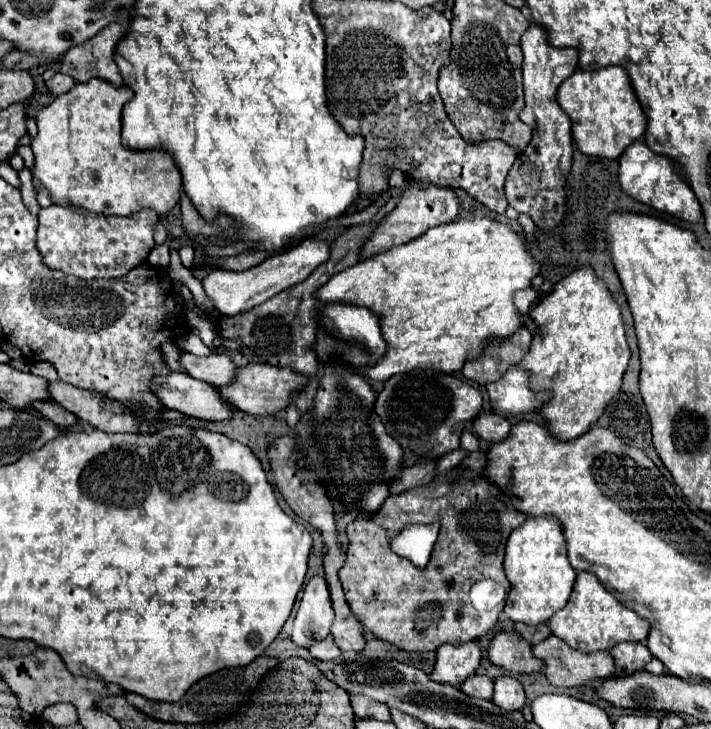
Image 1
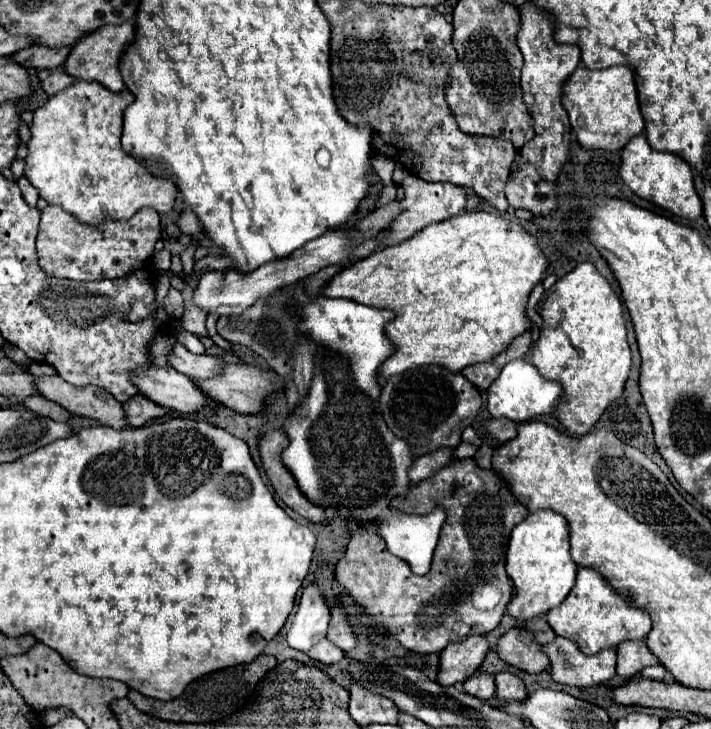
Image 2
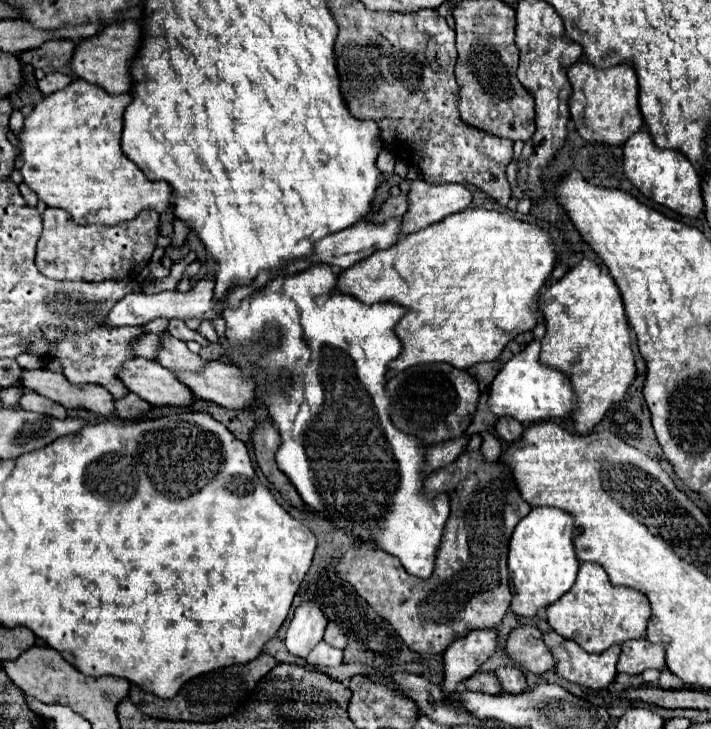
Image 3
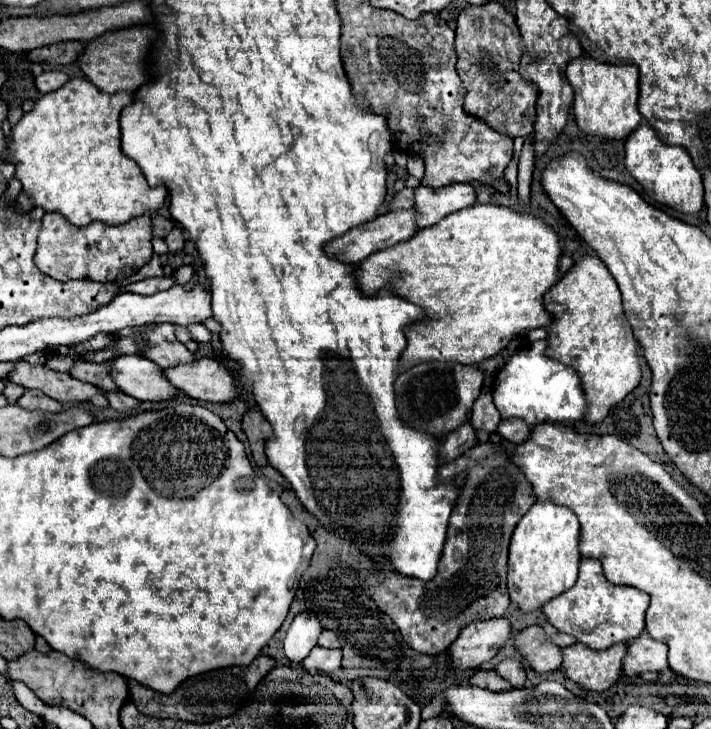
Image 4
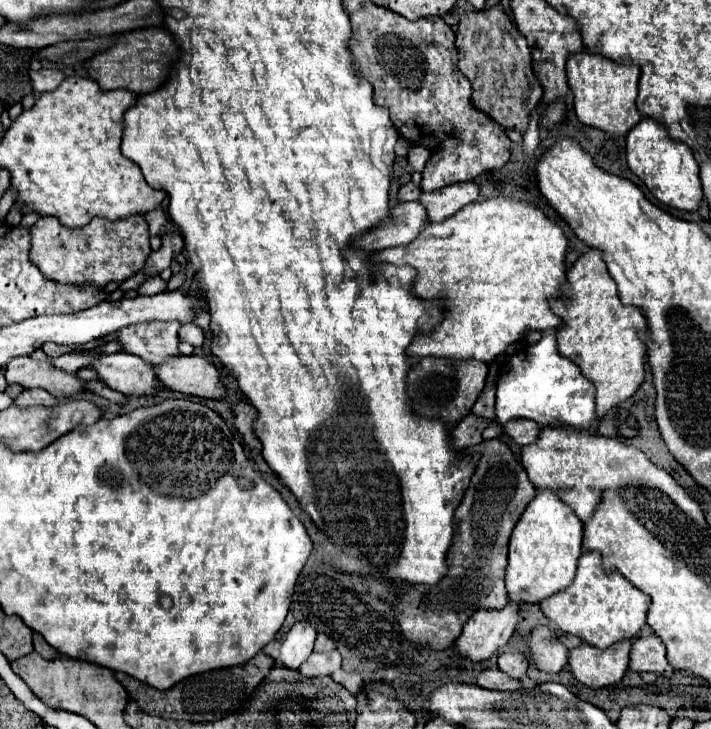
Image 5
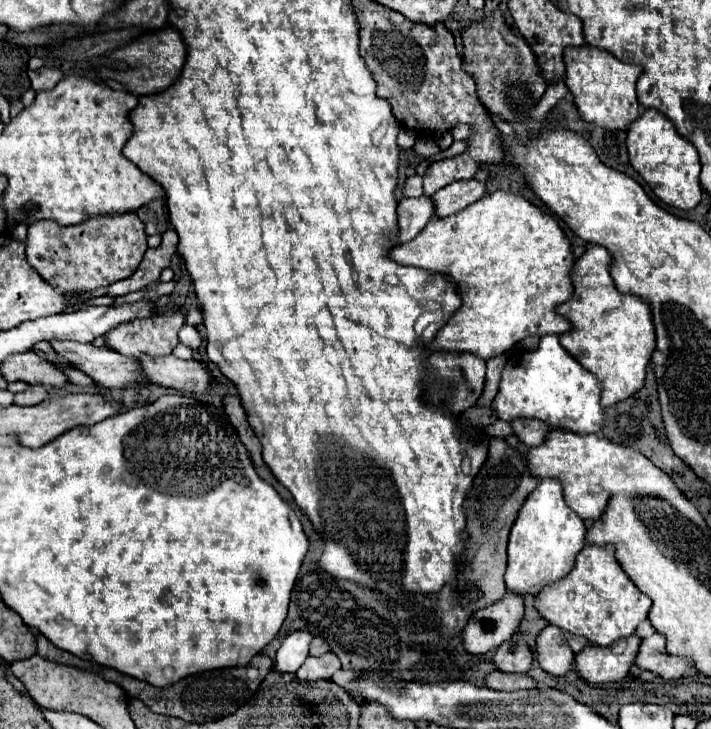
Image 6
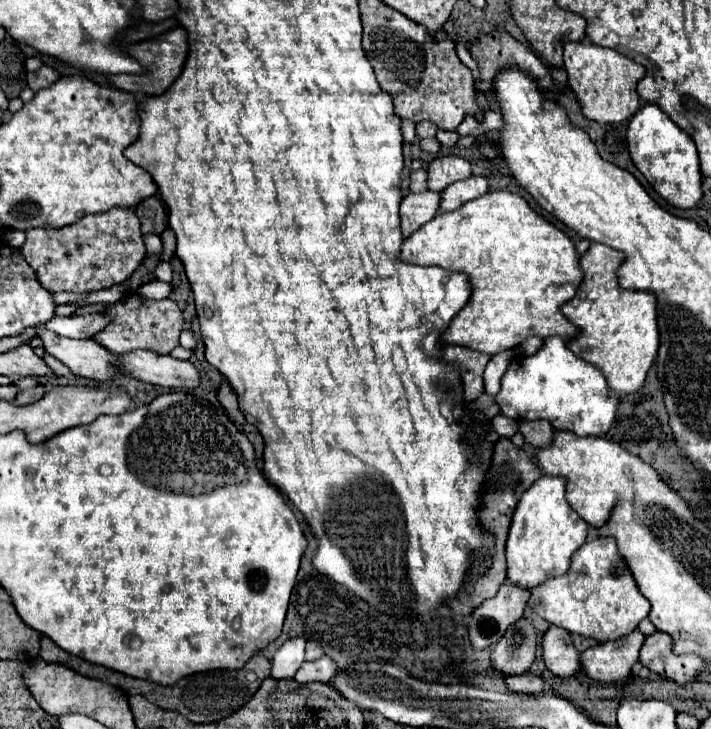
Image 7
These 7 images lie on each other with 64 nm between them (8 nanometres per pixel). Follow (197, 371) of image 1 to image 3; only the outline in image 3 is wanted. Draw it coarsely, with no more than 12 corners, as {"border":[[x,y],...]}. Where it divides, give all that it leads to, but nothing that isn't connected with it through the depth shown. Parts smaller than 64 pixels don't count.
{"border":[[164,332],[158,362],[174,372],[196,372],[206,360]]}

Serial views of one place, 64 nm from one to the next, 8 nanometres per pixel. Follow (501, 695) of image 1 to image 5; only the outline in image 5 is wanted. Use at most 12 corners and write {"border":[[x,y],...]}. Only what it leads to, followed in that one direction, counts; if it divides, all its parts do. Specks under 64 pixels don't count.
{"border":[[506,652],[498,668],[514,680],[526,676],[528,658],[520,652]]}

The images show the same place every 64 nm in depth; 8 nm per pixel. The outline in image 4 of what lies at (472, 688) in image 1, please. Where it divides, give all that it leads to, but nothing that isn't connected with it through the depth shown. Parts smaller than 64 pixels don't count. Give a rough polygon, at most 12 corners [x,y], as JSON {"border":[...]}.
{"border":[[476,670],[472,686],[492,692],[504,692],[506,684],[494,670]]}

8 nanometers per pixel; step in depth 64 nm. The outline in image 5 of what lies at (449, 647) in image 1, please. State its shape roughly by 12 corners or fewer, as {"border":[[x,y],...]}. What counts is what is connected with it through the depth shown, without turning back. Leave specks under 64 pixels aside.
{"border":[[518,608],[478,610],[456,650],[484,662],[514,634]]}

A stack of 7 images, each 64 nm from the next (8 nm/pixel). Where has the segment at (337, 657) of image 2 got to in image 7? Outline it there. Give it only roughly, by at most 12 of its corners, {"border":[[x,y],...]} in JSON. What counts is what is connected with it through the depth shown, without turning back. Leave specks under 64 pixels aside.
{"border":[[330,656],[304,662],[294,678],[330,682],[338,672]]}

